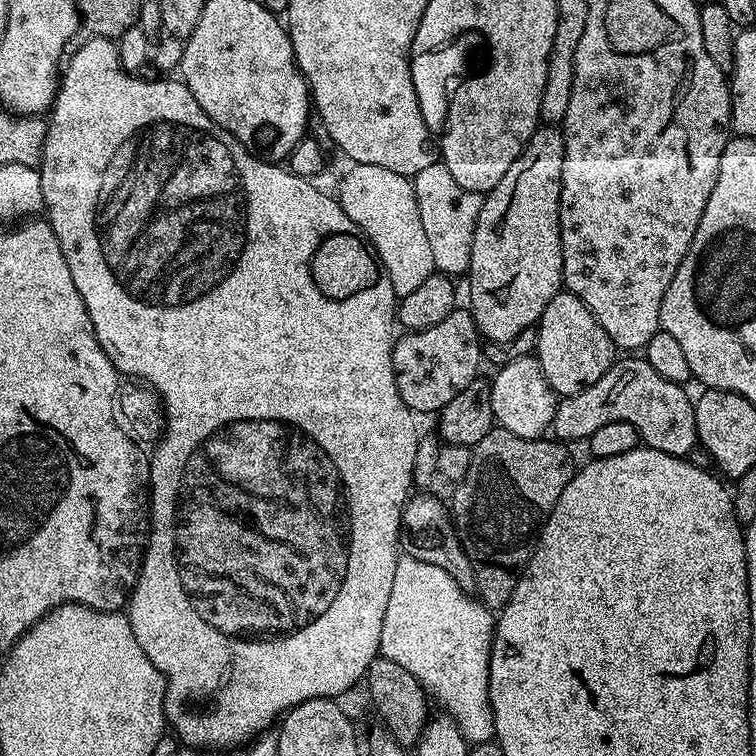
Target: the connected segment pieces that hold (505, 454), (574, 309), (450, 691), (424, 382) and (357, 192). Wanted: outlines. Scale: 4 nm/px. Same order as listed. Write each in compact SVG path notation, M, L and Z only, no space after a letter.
M494 426L488 431L486 438L482 438L482 442L471 449L472 461L452 496L452 504L450 500L450 515L463 555L468 555L468 560L472 563L472 576L480 591L479 599L489 609L503 608L516 593L516 583L520 581L520 574L528 565L544 521L554 510L558 498L562 498L562 490L566 490L578 471L577 465L572 465L568 448L567 443L555 438L518 438L518 434L510 434L510 430Z
M561 290L554 298L550 298L550 306L542 310L536 329L536 361L542 366L542 374L546 382L557 394L557 397L573 396L598 382L606 370L610 370L618 356L618 349L612 343L612 339L602 330L602 326L596 320L596 315L589 310L573 292Z
M404 554L397 559L390 602L386 602L386 618L382 618L379 655L408 670L433 701L441 700L443 711L451 716L469 745L487 744L496 734L488 689L494 616L479 599L471 600L448 570L442 564L422 562L417 556Z
M463 307L453 308L451 314L438 322L438 326L417 332L405 331L404 337L401 340L399 337L392 345L392 365L396 371L398 394L402 394L402 402L406 402L413 413L439 413L446 402L454 398L454 394L462 394L462 390L477 379L479 372L476 371L482 365L482 337L471 311Z
M352 164L349 169L338 191L342 210L346 210L350 222L358 225L374 246L376 257L386 270L397 297L410 294L410 290L422 286L426 278L434 275L435 269L429 239L422 228L413 181L402 174L394 174L394 170L386 170L386 166Z

